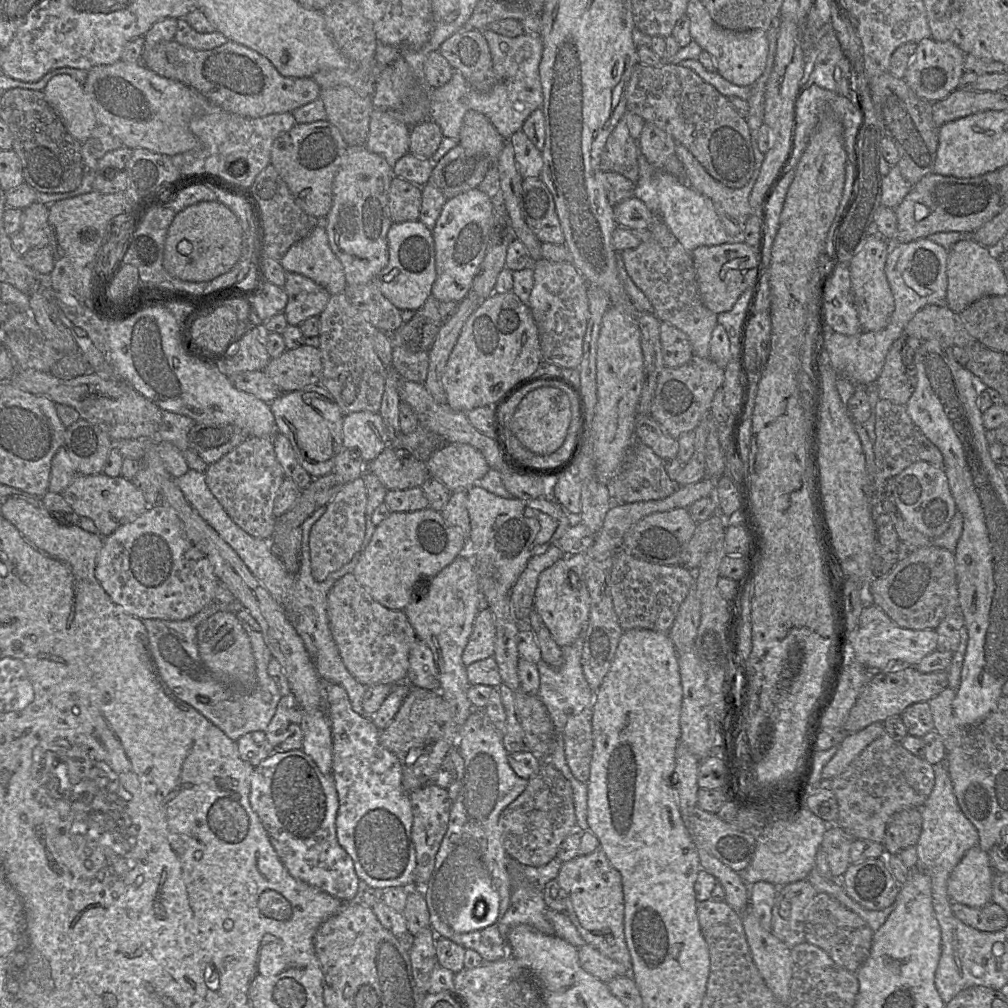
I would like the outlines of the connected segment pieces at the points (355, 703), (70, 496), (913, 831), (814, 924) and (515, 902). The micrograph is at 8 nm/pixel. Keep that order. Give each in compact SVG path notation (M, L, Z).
M163 410L161 413L161 424L159 425L159 429L157 432L157 439L152 440L161 440L170 442L175 445L182 453L186 459L189 470L182 476L174 478L175 484L182 491L185 499L188 503L195 509L198 514L218 533L218 535L238 554L244 564L248 567L253 576L267 589L267 591L271 594L271 596L281 605L286 614L289 616L289 619L293 623L297 633L308 633L315 645L314 656L311 656L316 671L321 678L321 680L325 683L335 683L342 686L349 698L352 709L358 713L363 714L362 708L362 699L366 690L366 686L360 683L346 668L344 665L336 644L332 638L331 631L329 628L329 621L327 616L327 595L333 584L342 576L347 573L352 573L362 552L369 544L371 537L375 531L376 525L371 521L371 516L366 514L366 530L364 540L360 546L360 549L353 555L352 559L342 566L340 569L332 572L328 575L328 577L323 581L316 581L311 573L311 564L310 564L310 550L309 550L309 534L313 524L325 513L326 506L321 506L317 508L301 525L302 530L302 539L301 539L301 552L300 552L300 568L296 574L289 573L281 559L275 553L275 548L272 545L271 539L263 539L263 538L255 538L245 532L242 528L240 528L234 521L230 518L230 516L226 513L222 505L218 502L215 496L212 494L210 489L208 488L205 480L205 474L208 464L206 464L199 455L189 447L188 445L188 432L190 429L196 424L196 422L184 415L176 414L173 412Z
M103 472L77 477L61 495L76 514L80 517L88 517L94 522L102 537L133 521L149 507L143 493L131 480L121 475L109 477Z
M918 808L902 809L891 816L883 846L886 855L899 855L907 847L915 846L922 831L922 816Z
M817 893L806 907L805 940L825 951L840 967L856 973L868 958L874 931L858 914L827 893Z
M511 857L508 859L507 870L511 878L510 905L502 919L498 922L500 934L506 939L511 928L520 924L526 924L543 934L555 935L553 926L546 918L548 907L544 902L543 890L528 882L523 873L523 866L527 865L522 865Z

